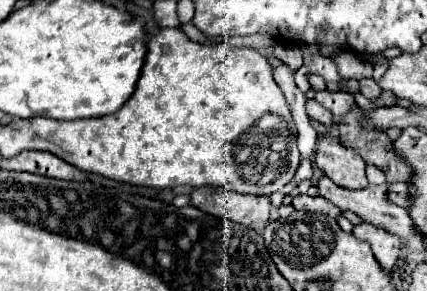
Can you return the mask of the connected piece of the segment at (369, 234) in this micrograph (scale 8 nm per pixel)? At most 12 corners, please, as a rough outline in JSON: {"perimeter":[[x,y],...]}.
{"perimeter":[[370,224],[354,226],[354,236],[368,242],[374,258],[392,274],[400,242]]}

